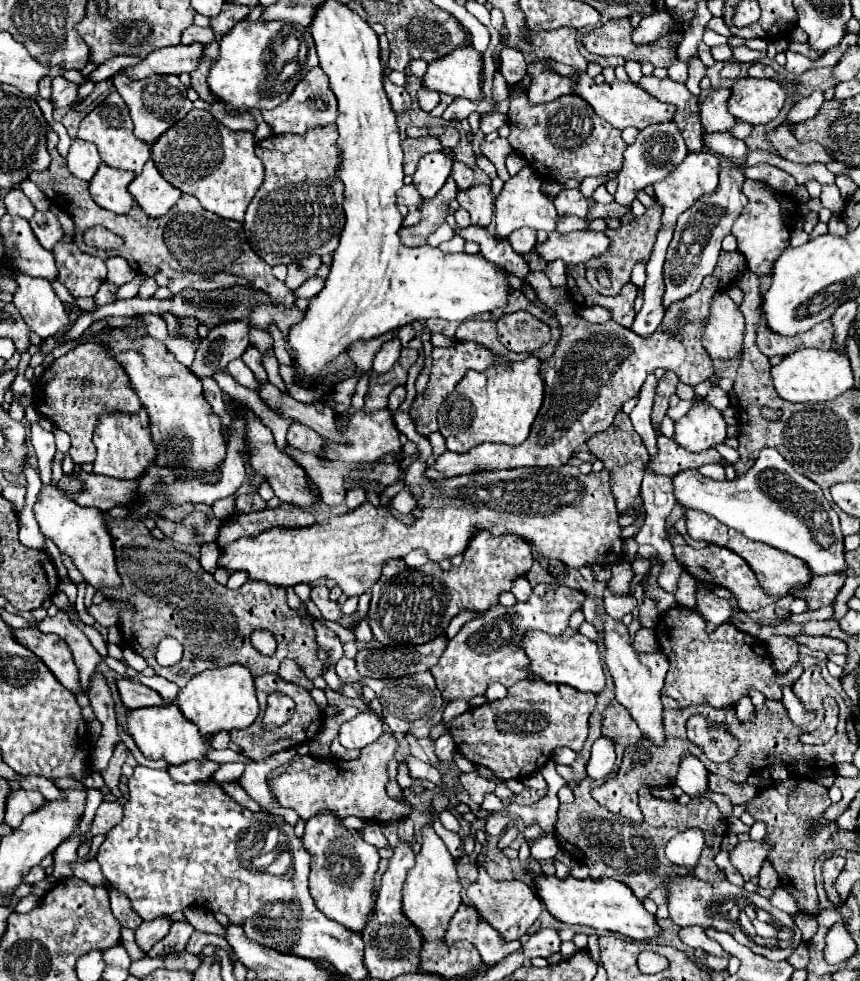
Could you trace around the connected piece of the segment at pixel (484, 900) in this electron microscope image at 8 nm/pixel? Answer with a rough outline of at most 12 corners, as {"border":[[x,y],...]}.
{"border":[[484,869],[466,889],[478,917],[506,941],[542,911],[534,889]]}

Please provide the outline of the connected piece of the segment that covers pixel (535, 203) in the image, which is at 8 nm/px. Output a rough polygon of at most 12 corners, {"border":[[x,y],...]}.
{"border":[[530,165],[494,199],[498,239],[556,229],[556,207]]}

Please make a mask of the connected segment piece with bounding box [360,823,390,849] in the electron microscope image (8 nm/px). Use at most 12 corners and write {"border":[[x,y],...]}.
{"border":[[376,823],[362,829],[370,845],[382,849],[390,847],[388,839],[382,835]]}

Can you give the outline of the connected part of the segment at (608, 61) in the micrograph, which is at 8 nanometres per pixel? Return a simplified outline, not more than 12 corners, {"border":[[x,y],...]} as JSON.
{"border":[[579,30],[578,49],[589,62],[604,67],[623,66],[621,56],[599,56],[587,51],[582,44],[582,32]]}

